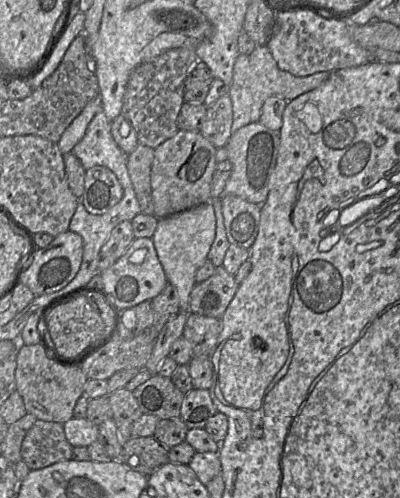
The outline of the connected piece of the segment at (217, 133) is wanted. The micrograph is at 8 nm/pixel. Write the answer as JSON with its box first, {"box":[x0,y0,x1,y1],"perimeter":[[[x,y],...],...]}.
{"box":[200,92,233,149],"perimeter":[[[226,92],[207,107],[205,121],[200,133],[217,149],[226,147],[231,136],[233,110],[231,98]]]}

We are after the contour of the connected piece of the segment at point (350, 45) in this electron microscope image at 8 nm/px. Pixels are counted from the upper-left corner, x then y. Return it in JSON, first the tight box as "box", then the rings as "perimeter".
{"box":[266,10,376,77],"perimeter":[[[308,10],[276,14],[272,34],[266,46],[280,69],[298,77],[317,72],[332,72],[376,61],[352,38],[351,24],[348,20],[332,20]]]}

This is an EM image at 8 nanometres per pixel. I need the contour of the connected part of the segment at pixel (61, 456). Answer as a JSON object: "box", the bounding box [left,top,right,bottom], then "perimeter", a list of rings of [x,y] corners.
{"box":[21,419,73,470],"perimeter":[[[37,419],[21,446],[21,458],[31,470],[42,469],[73,458],[73,446],[66,438],[64,424]]]}

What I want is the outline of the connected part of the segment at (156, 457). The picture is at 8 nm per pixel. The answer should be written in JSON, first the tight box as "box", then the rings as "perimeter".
{"box":[122,436,170,476],"perimeter":[[[154,436],[131,437],[123,443],[122,462],[131,469],[149,476],[170,462],[169,448]]]}

